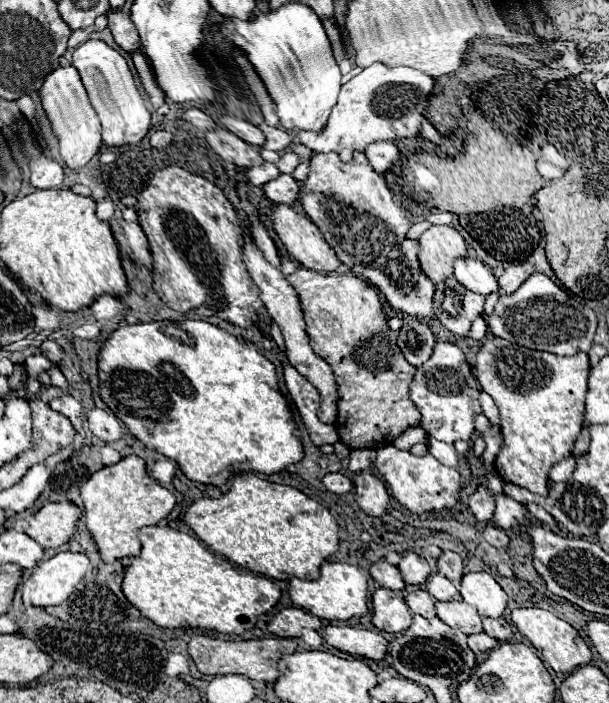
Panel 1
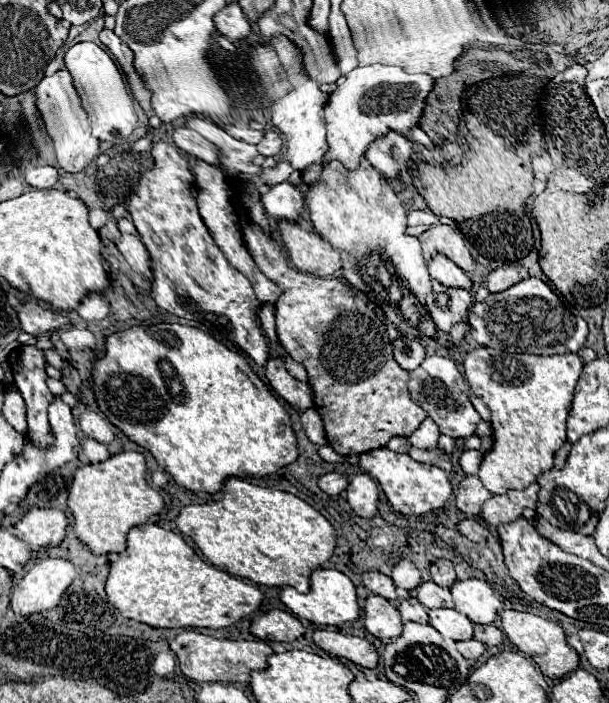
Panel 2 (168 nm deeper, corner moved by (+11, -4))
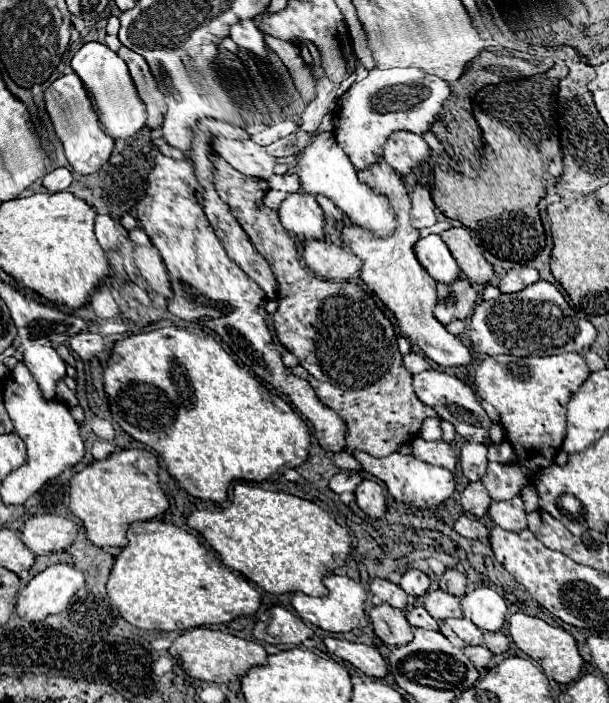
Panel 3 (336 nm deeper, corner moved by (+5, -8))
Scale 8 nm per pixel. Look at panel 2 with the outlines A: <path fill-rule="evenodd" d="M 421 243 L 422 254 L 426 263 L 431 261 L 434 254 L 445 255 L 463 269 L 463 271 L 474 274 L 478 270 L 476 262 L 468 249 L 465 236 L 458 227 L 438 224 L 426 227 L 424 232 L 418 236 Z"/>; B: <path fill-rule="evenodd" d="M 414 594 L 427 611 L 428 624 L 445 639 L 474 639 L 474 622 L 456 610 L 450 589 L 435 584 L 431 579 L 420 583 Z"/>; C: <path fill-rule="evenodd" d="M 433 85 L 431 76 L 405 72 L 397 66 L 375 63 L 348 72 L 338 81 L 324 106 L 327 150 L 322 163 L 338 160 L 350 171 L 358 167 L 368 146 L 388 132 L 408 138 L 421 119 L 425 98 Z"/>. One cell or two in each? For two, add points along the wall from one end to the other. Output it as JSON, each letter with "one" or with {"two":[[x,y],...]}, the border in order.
{"A":"one","B":{"two":[[454,607],[440,607],[426,609]]},"C":"one"}

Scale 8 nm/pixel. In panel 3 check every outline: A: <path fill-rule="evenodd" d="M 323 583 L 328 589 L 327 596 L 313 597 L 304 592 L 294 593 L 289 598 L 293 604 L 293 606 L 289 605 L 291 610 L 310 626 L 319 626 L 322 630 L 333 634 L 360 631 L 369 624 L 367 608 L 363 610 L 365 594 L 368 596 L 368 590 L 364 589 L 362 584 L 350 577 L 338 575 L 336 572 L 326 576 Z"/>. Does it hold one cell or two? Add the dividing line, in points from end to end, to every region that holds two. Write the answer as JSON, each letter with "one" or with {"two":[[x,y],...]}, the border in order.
{"A":"one"}

